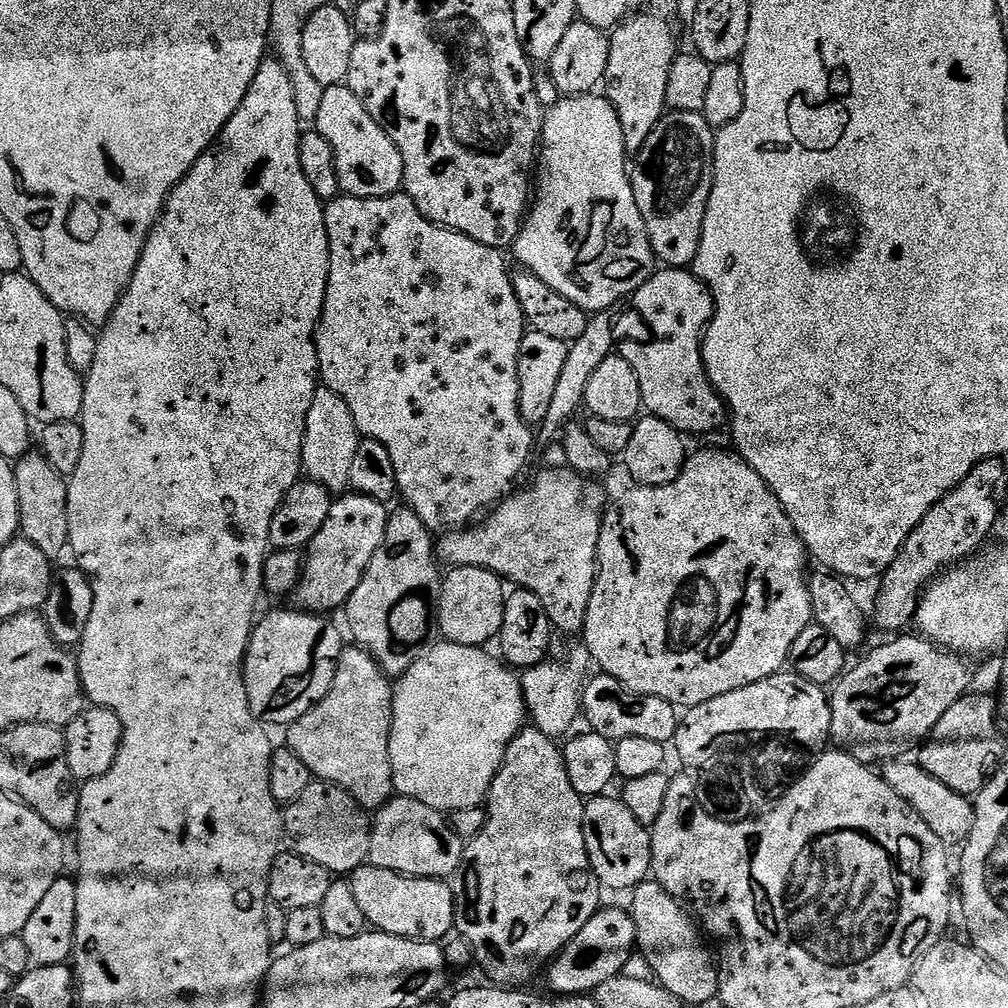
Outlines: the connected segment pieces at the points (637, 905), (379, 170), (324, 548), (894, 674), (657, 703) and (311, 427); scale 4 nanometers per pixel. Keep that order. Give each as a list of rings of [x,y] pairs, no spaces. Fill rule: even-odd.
[[[652,878],[631,889],[631,896],[630,911],[636,931],[636,948],[652,967],[651,975],[655,983],[670,990],[670,994],[674,994],[674,998],[678,998],[684,1006],[717,999],[720,995],[718,964],[713,953],[712,956],[708,953],[704,945],[705,937],[689,909]]]
[[[336,84],[333,88],[324,89],[322,106],[318,110],[314,128],[315,131],[322,134],[322,138],[326,138],[326,142],[330,142],[330,148],[334,150],[341,193],[358,198],[382,198],[397,195],[403,189],[404,163],[402,154],[398,154],[398,146],[394,146],[390,134],[386,134],[386,130],[382,130],[382,126],[378,126],[378,122],[374,122],[374,118],[366,110],[366,106],[362,106],[360,99],[347,86]]]
[[[361,492],[333,499],[322,530],[306,546],[304,574],[294,593],[303,611],[332,614],[335,608],[347,605],[350,594],[362,582],[362,574],[366,574],[366,566],[370,566],[370,558],[374,558],[378,546],[382,546],[382,538],[386,538],[389,511],[385,501],[363,496]]]
[[[919,634],[908,635],[889,639],[889,644],[874,649],[861,664],[851,665],[830,692],[831,739],[869,766],[903,757],[912,747],[923,745],[938,726],[938,718],[971,689],[972,668],[965,657]]]
[[[603,674],[593,675],[585,683],[582,693],[582,716],[593,733],[610,741],[622,738],[650,738],[650,742],[671,745],[676,739],[676,731],[680,725],[680,716],[676,705],[662,698],[639,696],[632,692],[618,678]],[[593,679],[593,680],[592,680]]]
[[[317,387],[314,402],[310,402],[310,414],[306,414],[306,434],[300,459],[303,475],[333,494],[343,493],[350,485],[350,469],[361,439],[354,414],[350,414],[350,406],[346,406],[346,402],[338,398],[334,390]]]

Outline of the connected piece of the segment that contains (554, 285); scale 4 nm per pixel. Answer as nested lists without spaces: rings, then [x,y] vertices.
[[[589,94],[586,96],[569,96],[557,99],[557,101],[552,109],[549,107],[544,113],[544,132],[540,136],[540,147],[538,149],[538,184],[540,180],[540,189],[537,192],[535,189],[534,203],[529,207],[524,222],[520,225],[520,233],[514,245],[514,253],[516,252],[516,260],[520,263],[517,265],[523,271],[531,272],[539,280],[546,282],[546,286],[550,286],[550,290],[562,294],[562,298],[570,298],[570,302],[574,302],[574,306],[578,306],[583,312],[589,314],[607,312],[615,309],[615,304],[623,296],[631,297],[637,288],[640,288],[651,278],[654,271],[654,257],[650,238],[632,193],[629,161],[624,161],[626,153],[622,142],[622,122],[618,122],[618,114],[614,110],[614,106],[608,101],[608,97],[603,94]]]

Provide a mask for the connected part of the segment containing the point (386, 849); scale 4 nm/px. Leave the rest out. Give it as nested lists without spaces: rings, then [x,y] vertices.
[[[393,795],[381,808],[375,809],[370,820],[372,833],[370,834],[370,850],[367,863],[378,866],[382,870],[394,870],[403,876],[423,876],[425,880],[444,880],[459,873],[464,863],[465,841],[452,828],[445,813],[434,810],[430,806],[422,806],[414,798]]]

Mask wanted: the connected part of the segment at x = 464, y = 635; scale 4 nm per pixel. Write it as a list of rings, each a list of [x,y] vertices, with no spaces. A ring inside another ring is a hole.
[[[452,568],[440,585],[438,632],[447,643],[458,646],[488,646],[500,635],[506,584],[485,568]]]

